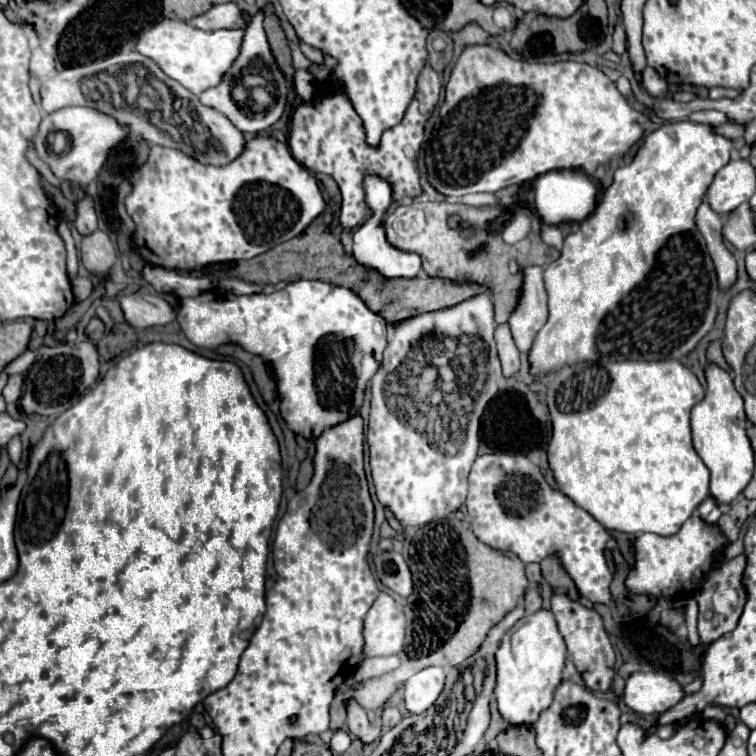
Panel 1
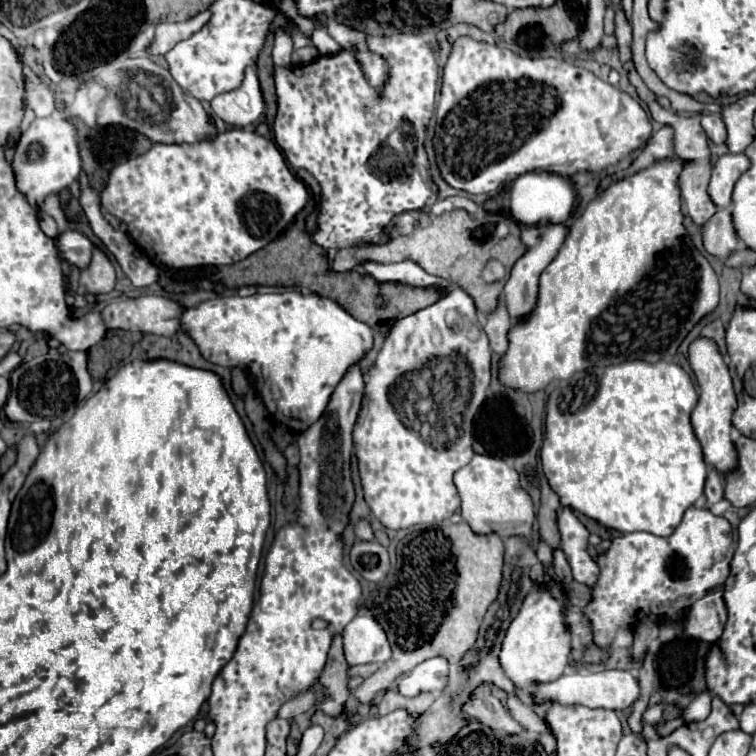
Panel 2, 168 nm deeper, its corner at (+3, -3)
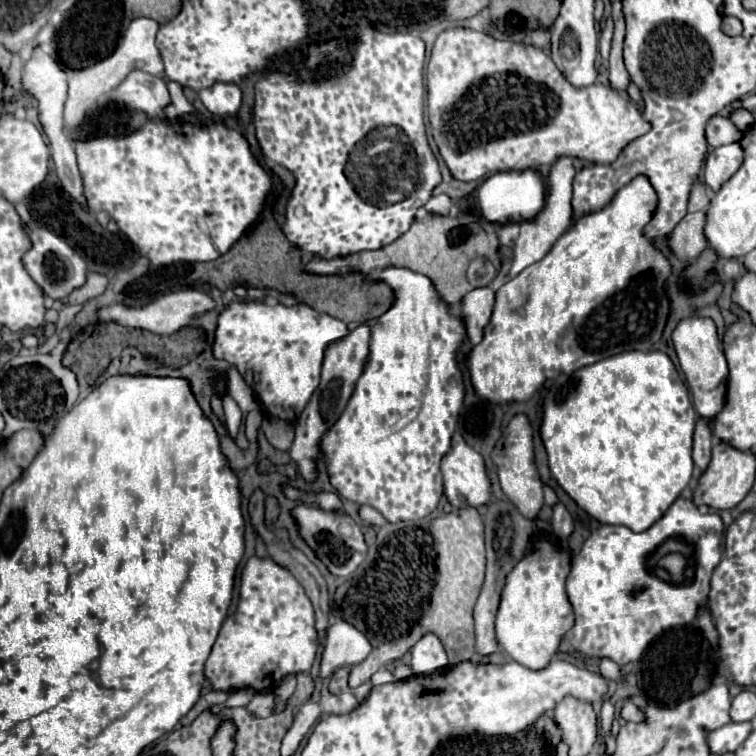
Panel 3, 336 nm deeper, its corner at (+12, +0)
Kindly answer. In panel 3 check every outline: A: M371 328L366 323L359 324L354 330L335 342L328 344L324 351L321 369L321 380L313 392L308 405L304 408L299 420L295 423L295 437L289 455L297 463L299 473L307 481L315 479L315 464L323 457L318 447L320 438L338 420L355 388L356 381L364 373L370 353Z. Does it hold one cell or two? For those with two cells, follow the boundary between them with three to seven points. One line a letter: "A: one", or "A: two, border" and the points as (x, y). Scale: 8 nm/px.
A: one

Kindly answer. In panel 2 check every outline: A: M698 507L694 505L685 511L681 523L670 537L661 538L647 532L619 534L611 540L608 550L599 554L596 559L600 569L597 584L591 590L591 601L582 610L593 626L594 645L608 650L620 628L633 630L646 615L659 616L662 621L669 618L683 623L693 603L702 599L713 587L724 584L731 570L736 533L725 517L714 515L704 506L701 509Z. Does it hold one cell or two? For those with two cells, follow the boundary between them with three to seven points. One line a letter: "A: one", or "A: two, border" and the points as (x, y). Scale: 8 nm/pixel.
A: one

